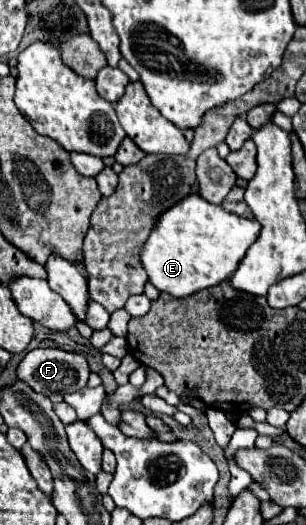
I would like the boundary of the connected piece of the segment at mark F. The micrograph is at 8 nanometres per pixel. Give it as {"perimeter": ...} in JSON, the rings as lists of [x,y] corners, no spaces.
{"perimeter":[[[32,349],[26,353],[22,363],[18,365],[18,377],[24,383],[28,383],[34,391],[40,391],[44,395],[76,393],[82,387],[86,387],[88,375],[90,375],[88,361],[78,353],[68,353],[62,349]]]}

